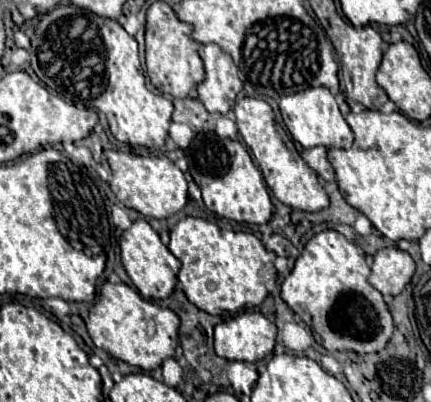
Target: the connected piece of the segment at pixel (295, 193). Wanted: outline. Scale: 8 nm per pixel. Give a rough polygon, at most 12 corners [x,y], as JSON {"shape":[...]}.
{"shape":[[237,100],[239,134],[291,208],[329,206],[317,174],[277,132],[265,100]]}

